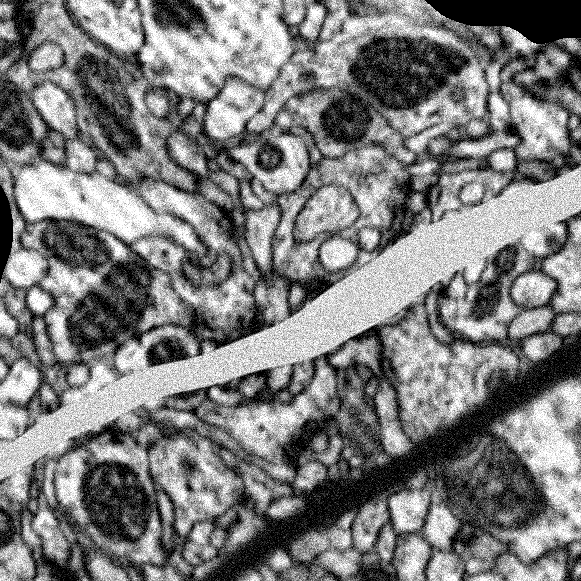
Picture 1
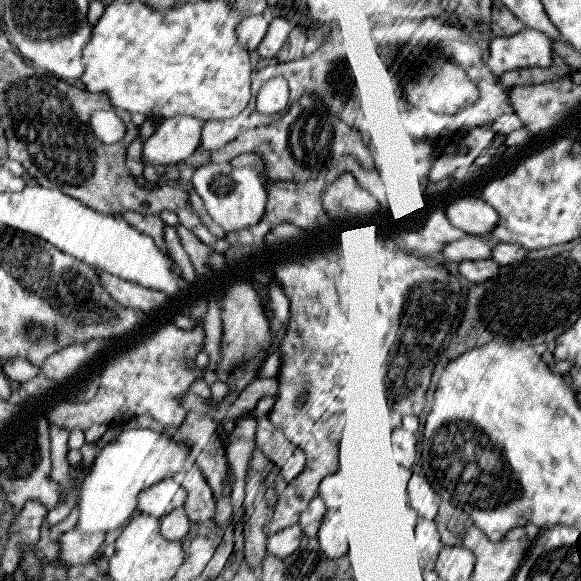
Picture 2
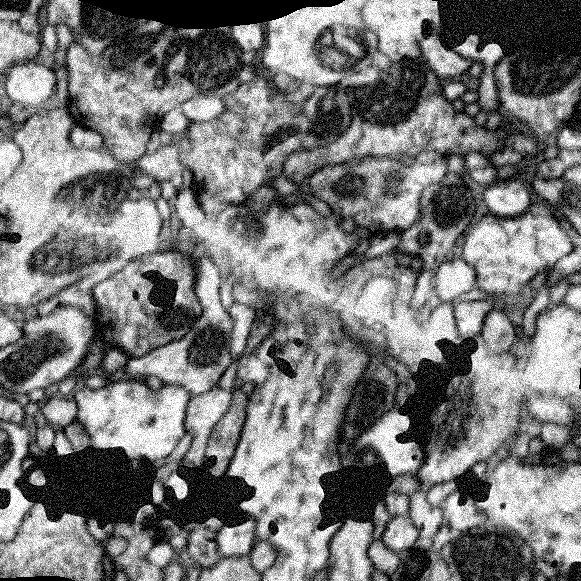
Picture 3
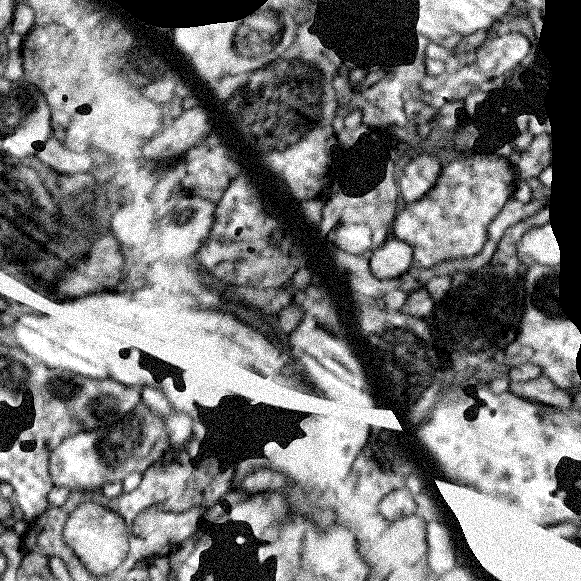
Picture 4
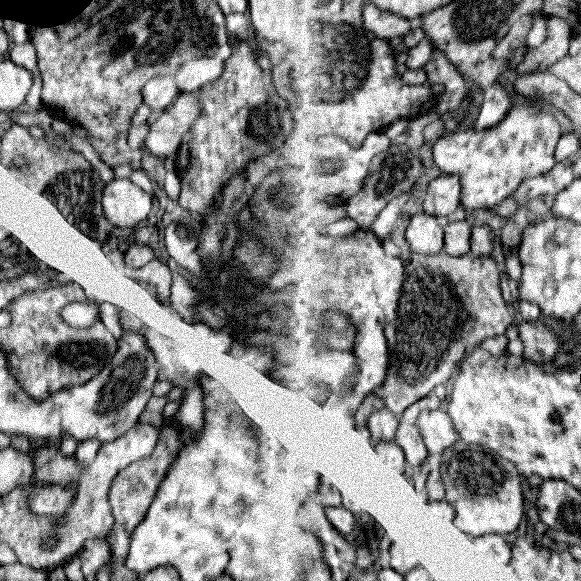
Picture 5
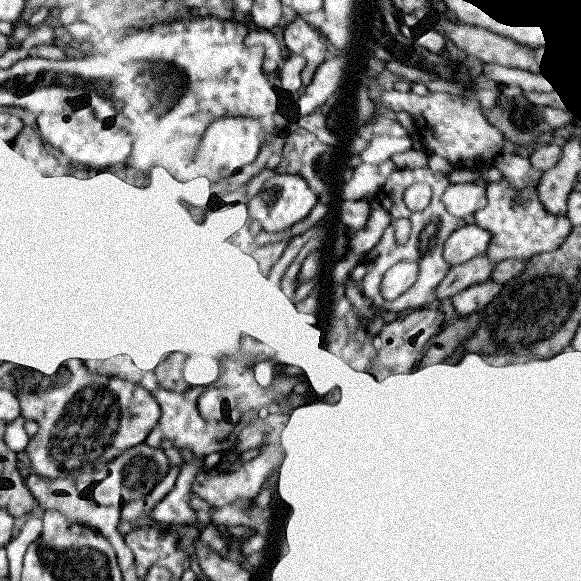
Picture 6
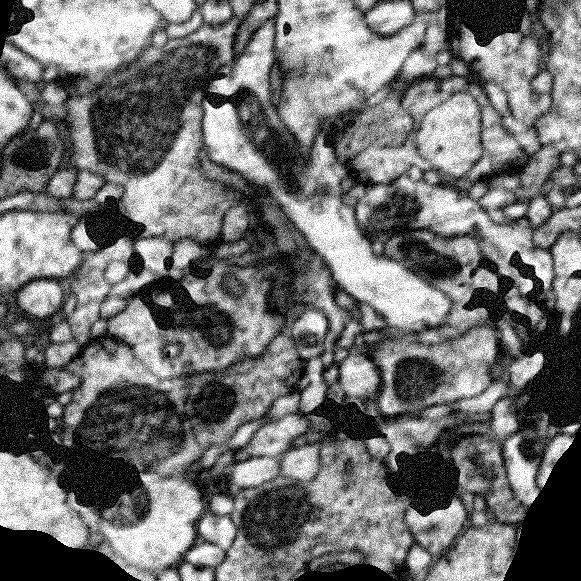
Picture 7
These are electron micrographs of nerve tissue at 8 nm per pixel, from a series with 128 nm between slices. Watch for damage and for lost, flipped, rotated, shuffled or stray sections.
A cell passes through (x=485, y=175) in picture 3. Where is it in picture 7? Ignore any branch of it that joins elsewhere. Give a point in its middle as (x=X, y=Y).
(x=60, y=333)

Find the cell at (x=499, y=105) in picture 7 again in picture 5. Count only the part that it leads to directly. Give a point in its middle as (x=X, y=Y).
(x=4, y=555)

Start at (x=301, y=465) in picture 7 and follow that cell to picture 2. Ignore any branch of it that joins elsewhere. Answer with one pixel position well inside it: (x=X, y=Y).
(x=254, y=29)

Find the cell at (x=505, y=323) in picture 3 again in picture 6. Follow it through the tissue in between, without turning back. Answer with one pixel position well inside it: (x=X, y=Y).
(x=504, y=271)

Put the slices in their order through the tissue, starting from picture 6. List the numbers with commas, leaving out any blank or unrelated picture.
6, 1, 2, 4, 7, 5, 3

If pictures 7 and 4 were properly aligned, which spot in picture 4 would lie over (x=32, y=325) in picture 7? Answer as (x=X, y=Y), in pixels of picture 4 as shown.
(x=425, y=142)

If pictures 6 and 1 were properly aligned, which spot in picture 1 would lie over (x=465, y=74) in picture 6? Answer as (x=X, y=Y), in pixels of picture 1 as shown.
(x=561, y=79)

